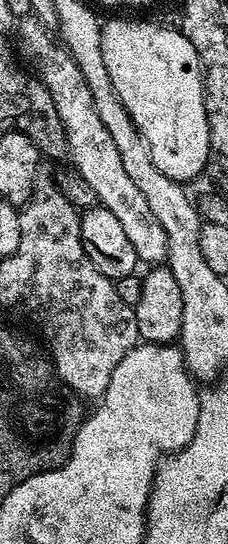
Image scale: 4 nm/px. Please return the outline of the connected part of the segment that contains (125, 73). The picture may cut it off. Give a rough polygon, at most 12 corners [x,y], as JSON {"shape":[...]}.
{"shape":[[101,26],[114,93],[181,185],[205,174],[204,73],[175,26]]}

